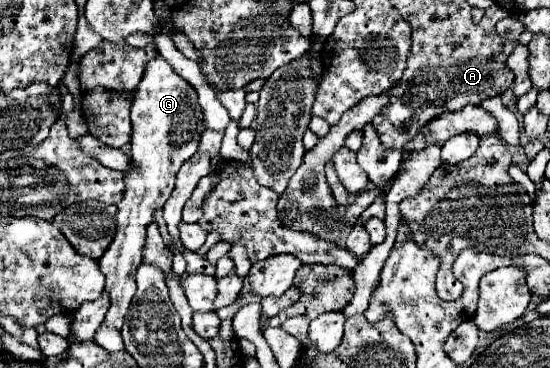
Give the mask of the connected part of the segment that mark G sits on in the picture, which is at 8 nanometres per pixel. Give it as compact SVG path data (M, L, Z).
M155 55L143 71L143 79L135 89L131 121L131 159L135 171L125 173L127 189L123 201L117 205L117 233L99 261L99 267L107 277L107 291L111 297L105 323L117 329L121 329L123 317L137 289L135 273L143 261L145 229L153 223L153 213L169 199L179 167L195 155L201 133L205 131L203 111L197 103L197 91L185 79L181 79L181 75L177 75L161 55Z

